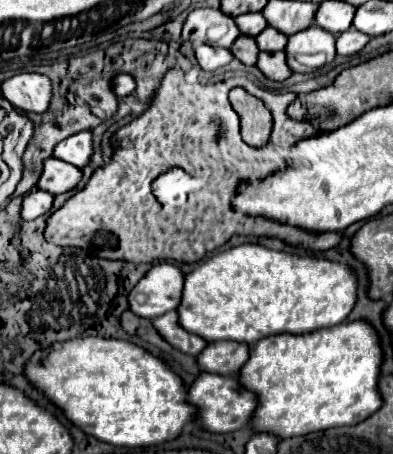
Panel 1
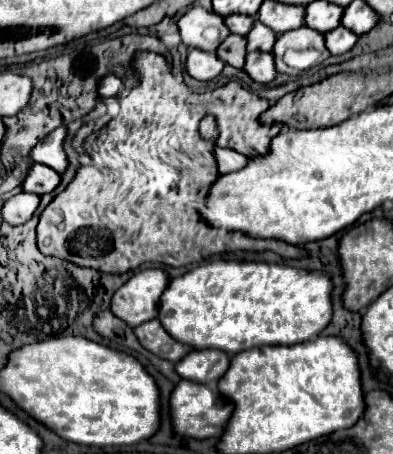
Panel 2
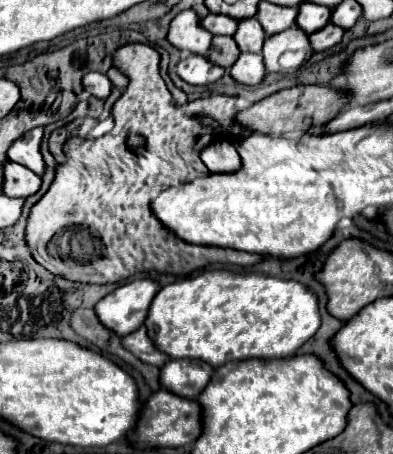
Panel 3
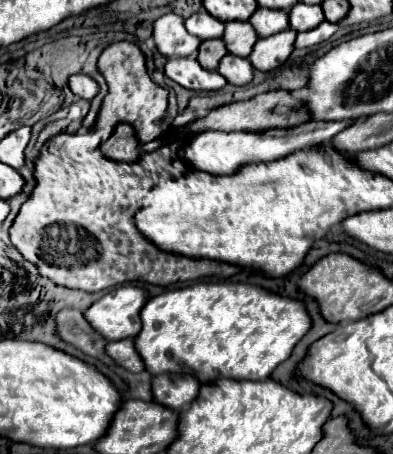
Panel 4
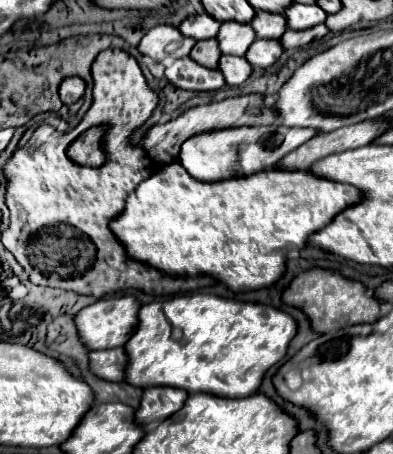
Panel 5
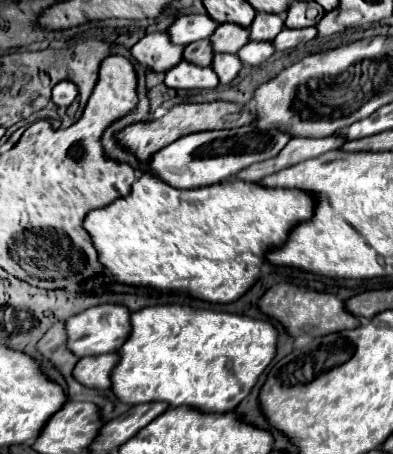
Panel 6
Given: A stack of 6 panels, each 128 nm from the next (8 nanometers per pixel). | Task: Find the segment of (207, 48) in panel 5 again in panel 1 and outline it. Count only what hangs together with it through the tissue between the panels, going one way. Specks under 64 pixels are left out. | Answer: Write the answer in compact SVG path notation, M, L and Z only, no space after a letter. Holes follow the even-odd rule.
M240 36L240 40L236 40L234 46L232 46L232 54L240 62L244 62L248 66L254 66L256 56L260 54L260 50L258 50L258 44L256 44L256 40L252 36Z

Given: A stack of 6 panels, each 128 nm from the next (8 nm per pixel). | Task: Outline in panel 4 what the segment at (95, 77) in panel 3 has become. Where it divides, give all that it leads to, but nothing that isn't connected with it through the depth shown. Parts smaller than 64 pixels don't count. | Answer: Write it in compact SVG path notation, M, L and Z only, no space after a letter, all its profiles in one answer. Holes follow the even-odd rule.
M86 74L70 76L68 84L76 96L86 98L86 100L92 100L100 92L100 86L96 84L96 80L92 80L92 76L86 76Z

